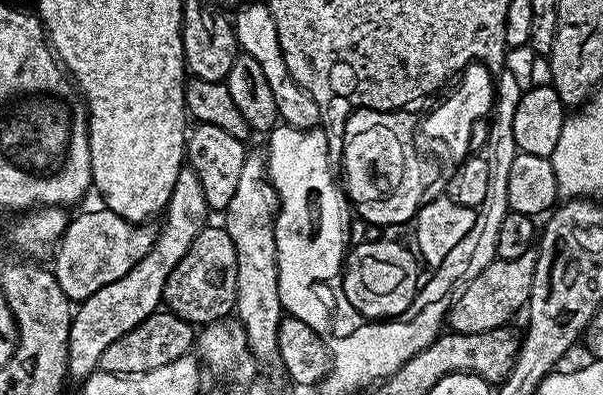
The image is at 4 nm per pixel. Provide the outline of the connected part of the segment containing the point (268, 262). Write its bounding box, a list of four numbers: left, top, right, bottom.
[225,154,285,364]

